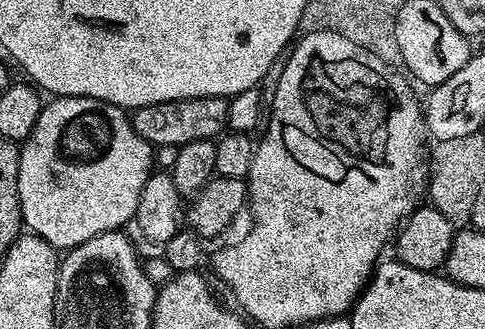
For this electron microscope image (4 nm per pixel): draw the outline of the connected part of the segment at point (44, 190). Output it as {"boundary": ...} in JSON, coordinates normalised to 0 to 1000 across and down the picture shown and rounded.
{"boundary":[[[124,289],[107,298],[103,307],[91,310],[85,343],[76,356],[76,380],[68,380],[68,404],[60,404],[60,416],[49,422],[43,444],[39,447],[39,523],[35,526],[35,574],[39,578],[39,608],[43,611],[43,647],[47,650],[47,690],[54,693],[62,711],[82,714],[93,733],[101,733],[101,745],[109,745],[115,757],[144,757],[167,745],[175,733],[184,733],[192,720],[200,720],[208,708],[219,702],[243,702],[260,693],[260,678],[268,681],[278,663],[282,647],[282,623],[291,608],[291,581],[299,571],[301,550],[315,529],[315,447],[313,438],[305,435],[303,426],[295,422],[274,392],[270,377],[268,347],[256,328],[233,319],[225,307],[200,307],[192,295],[159,295],[157,289]]]}

